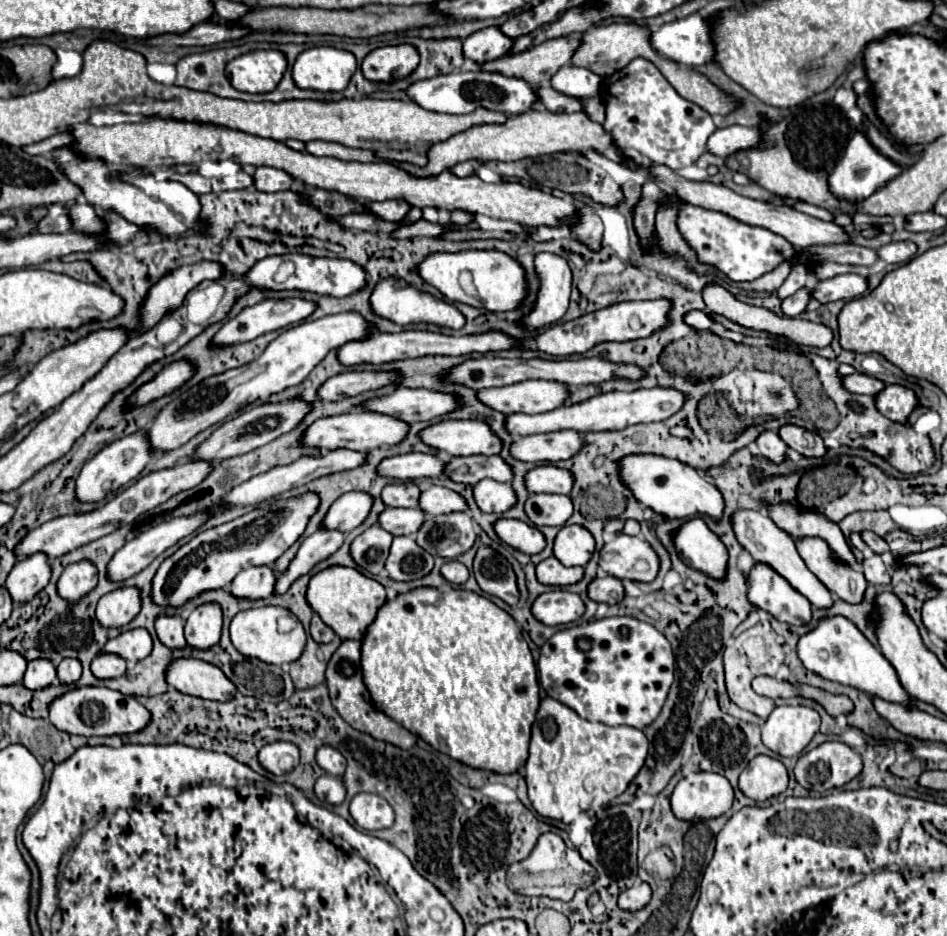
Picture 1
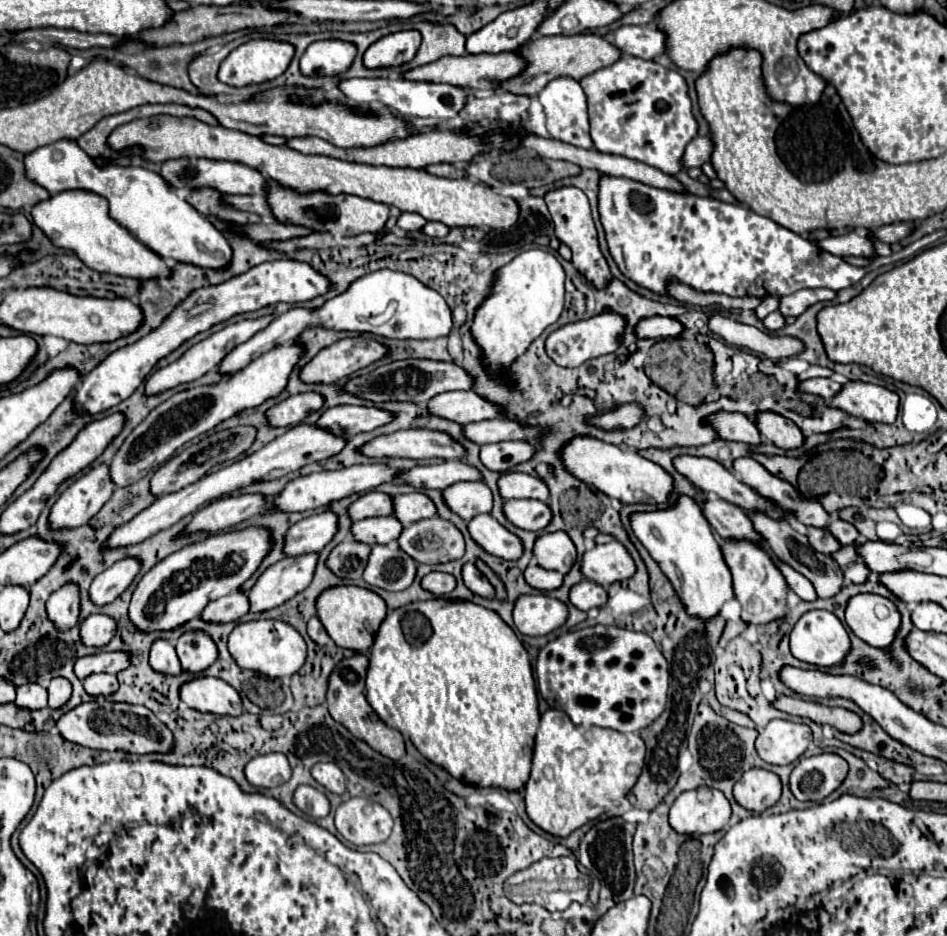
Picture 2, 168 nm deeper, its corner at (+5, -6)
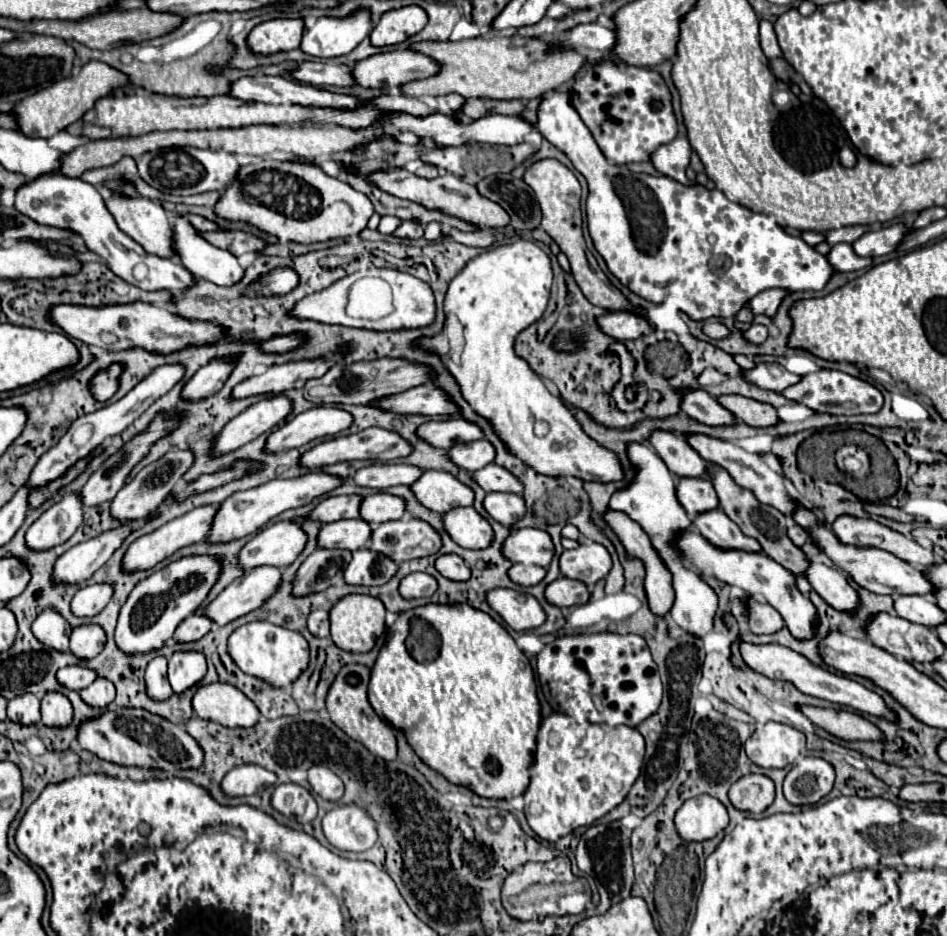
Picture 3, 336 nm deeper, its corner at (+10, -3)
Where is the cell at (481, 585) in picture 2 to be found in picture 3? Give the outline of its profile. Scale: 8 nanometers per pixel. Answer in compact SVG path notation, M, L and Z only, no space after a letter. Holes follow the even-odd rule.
M452 553L438 555L434 561L434 567L442 577L452 579L452 581L466 581L470 577L470 569L468 565L462 563L462 557L452 555Z

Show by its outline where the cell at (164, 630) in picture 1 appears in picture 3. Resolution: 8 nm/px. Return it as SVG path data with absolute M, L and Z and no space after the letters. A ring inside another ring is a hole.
M156 657L148 663L146 669L146 693L154 701L166 701L172 697L172 687L166 677L166 659Z

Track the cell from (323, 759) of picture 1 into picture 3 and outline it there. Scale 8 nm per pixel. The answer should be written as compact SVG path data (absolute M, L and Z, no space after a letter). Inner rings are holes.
M310 767L308 771L308 781L312 789L326 801L340 801L344 793L344 783L334 775L328 767Z

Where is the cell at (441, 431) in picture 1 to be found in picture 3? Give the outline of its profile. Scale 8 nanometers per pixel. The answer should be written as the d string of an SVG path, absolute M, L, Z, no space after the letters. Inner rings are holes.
M370 427L370 429L364 429L364 431L360 431L360 433L354 433L354 435L336 437L336 439L318 443L316 447L312 447L310 451L306 451L306 453L300 455L298 465L312 471L312 469L320 469L320 467L324 467L324 465L334 465L334 463L340 463L340 461L354 461L354 459L392 461L392 459L410 455L410 451L412 451L412 447L410 447L398 433L386 431L386 429L380 429L380 427Z

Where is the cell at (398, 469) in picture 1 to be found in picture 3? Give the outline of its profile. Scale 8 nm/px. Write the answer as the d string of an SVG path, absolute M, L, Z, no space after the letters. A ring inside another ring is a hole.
M308 473L304 477L298 477L298 479L274 479L270 483L264 483L260 487L254 487L254 489L248 489L248 491L238 491L234 495L230 495L224 503L220 503L220 507L216 509L214 513L214 519L210 523L210 531L208 531L208 537L206 541L208 543L228 543L228 541L234 541L234 539L240 539L240 537L246 537L250 533L256 533L258 529L262 529L272 517L280 515L282 511L286 509L292 509L292 507L300 507L300 505L306 505L310 503L316 495L322 495L322 493L328 493L332 491L334 487L340 485L340 479L334 477L334 475L326 475L326 473Z

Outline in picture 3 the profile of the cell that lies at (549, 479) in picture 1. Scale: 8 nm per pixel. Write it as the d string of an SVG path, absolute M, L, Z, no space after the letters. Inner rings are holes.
M488 463L486 467L478 469L472 473L472 479L486 491L506 491L506 493L522 493L522 483L518 483L518 479L514 479L514 475L510 475L510 471L506 471L504 467L496 465L496 463Z

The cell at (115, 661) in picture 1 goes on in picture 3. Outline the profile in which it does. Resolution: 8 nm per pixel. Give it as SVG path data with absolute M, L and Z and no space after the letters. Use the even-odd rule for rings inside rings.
M96 679L90 687L86 687L86 691L80 691L80 697L84 703L88 703L90 707L108 707L114 697L116 697L116 689L108 679Z

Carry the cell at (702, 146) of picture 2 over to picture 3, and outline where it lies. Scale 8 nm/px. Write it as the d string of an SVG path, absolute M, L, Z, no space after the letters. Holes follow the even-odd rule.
M676 137L674 141L670 141L668 145L658 147L652 155L650 155L650 163L656 167L656 171L660 171L662 175L676 179L676 181L686 185L694 183L686 179L684 171L690 163L690 143L686 137Z

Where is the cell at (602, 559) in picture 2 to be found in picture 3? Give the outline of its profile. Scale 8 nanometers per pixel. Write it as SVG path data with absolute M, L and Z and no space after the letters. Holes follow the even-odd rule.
M586 543L560 555L560 575L592 585L608 575L610 563L612 559L602 545Z

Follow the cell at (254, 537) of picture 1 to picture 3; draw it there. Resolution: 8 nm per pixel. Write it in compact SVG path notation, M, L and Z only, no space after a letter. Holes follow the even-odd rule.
M206 555L182 557L170 563L168 567L152 573L148 579L140 581L130 593L118 617L118 627L116 627L118 649L122 649L126 655L144 655L162 649L166 641L172 637L178 623L202 605L214 581L218 579L218 573L220 573L220 563L214 557Z

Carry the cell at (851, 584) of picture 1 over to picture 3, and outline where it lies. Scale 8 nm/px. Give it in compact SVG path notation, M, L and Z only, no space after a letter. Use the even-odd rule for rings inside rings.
M708 463L708 471L706 471L708 479L712 481L714 489L716 489L716 495L718 495L718 507L742 529L744 535L748 537L754 537L762 551L766 555L770 555L770 559L774 559L776 563L780 563L782 567L786 567L788 571L794 571L794 575L802 575L802 571L806 571L806 557L802 553L800 547L796 547L788 535L786 535L786 515L780 513L778 509L770 507L770 505L762 505L756 495L750 491L750 489L744 489L740 487L726 469L714 465L714 463Z

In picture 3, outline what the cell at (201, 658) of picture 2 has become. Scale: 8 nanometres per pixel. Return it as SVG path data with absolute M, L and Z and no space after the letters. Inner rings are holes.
M198 651L174 653L168 661L168 681L174 693L184 693L206 675L206 659Z

